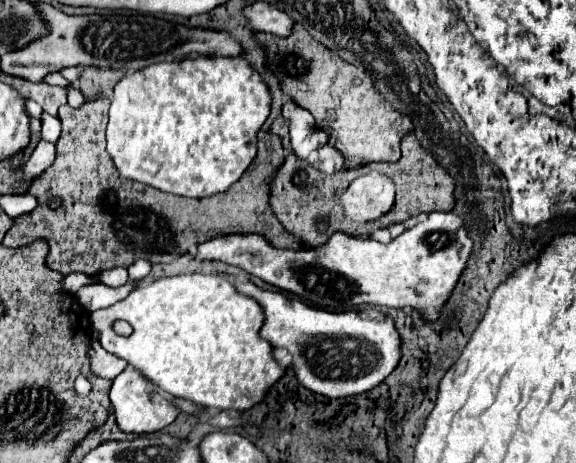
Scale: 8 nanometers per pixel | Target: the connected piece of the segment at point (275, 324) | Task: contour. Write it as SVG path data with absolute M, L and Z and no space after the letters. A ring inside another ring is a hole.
M234 278L232 284L240 294L248 294L264 308L266 322L260 330L262 338L274 348L286 348L292 354L300 384L316 394L328 398L364 394L380 384L400 362L402 340L394 320L374 306L368 306L368 310L328 312L290 300L282 292L260 290L254 284L238 284Z

